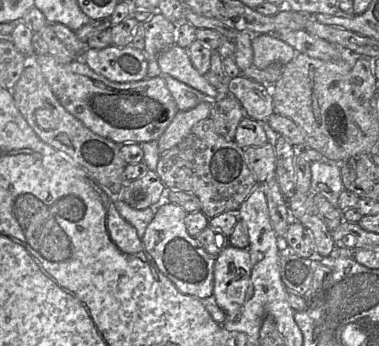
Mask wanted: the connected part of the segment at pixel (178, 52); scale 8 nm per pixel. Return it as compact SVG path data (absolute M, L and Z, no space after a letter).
M174 44L162 51L156 58L161 76L171 76L200 91L211 101L217 101L226 94L215 89L192 65L186 49Z

